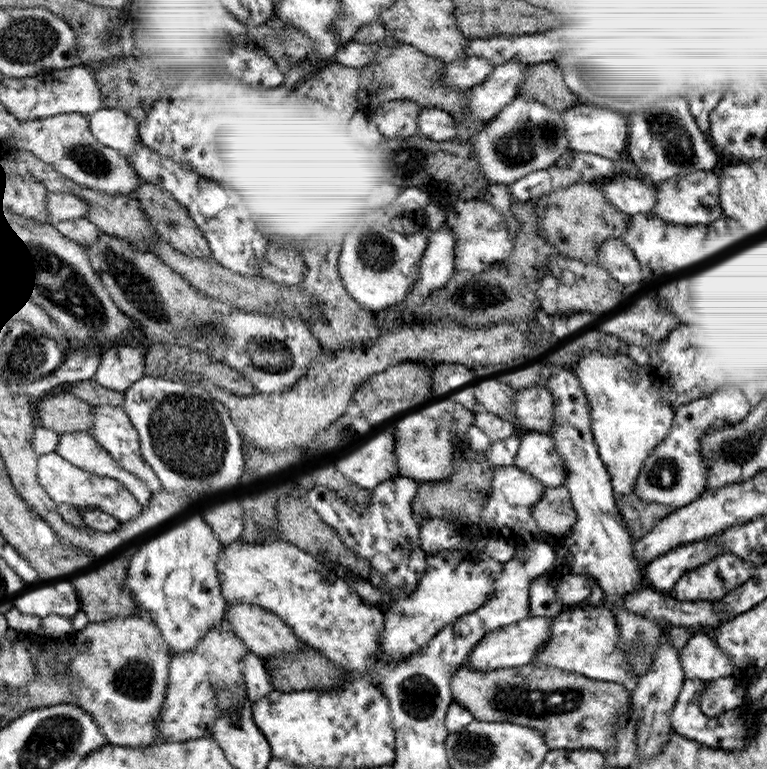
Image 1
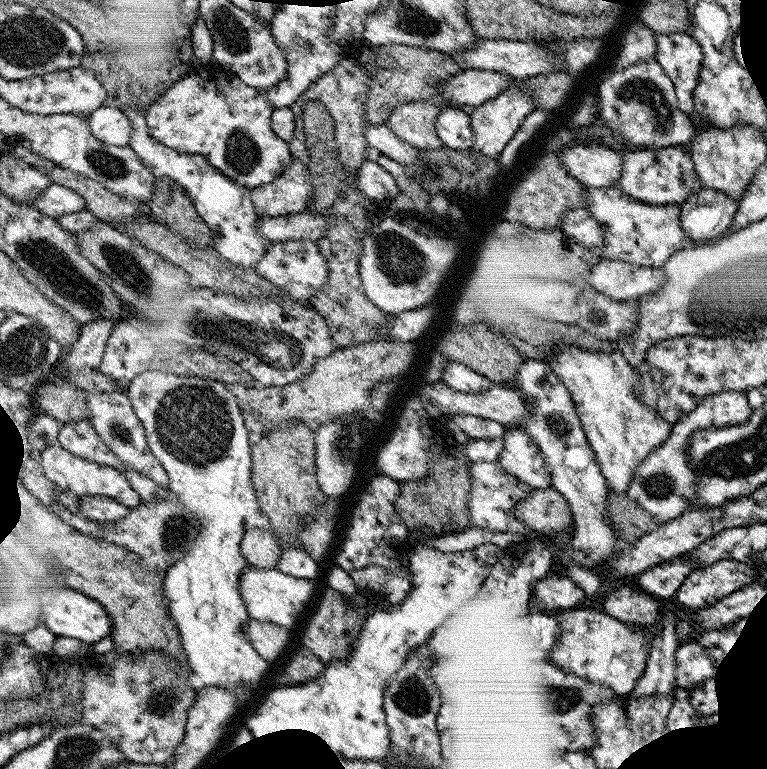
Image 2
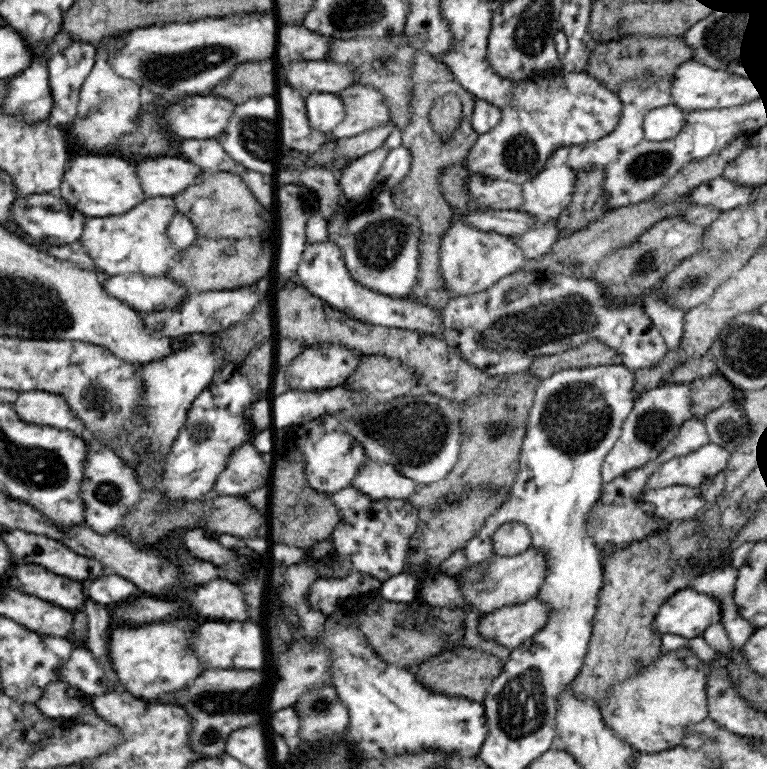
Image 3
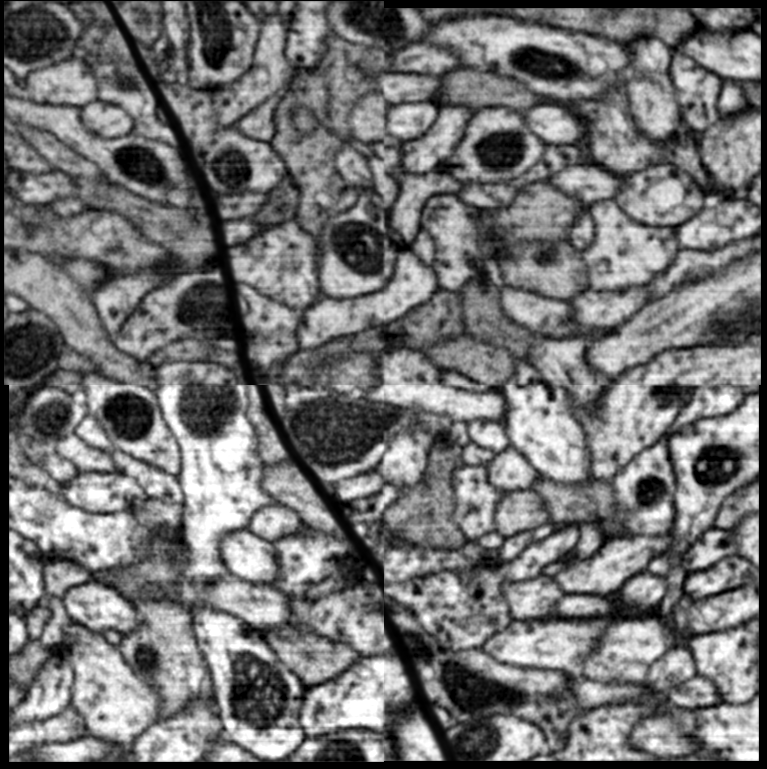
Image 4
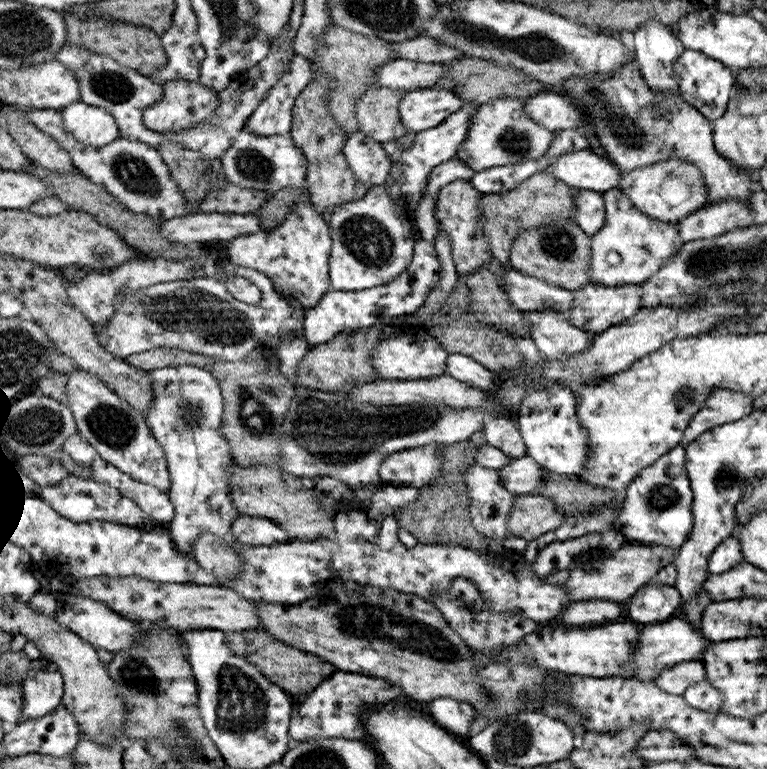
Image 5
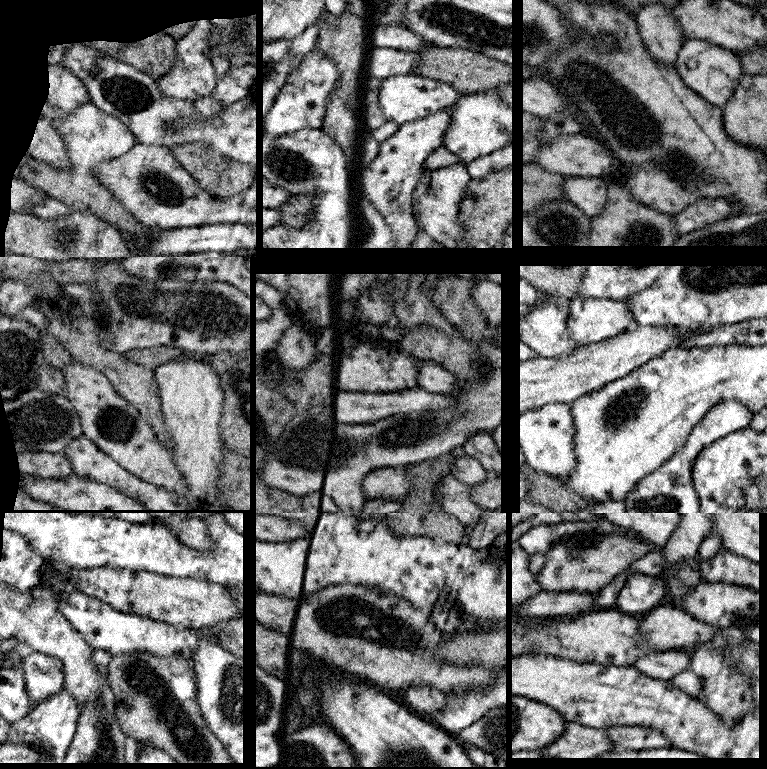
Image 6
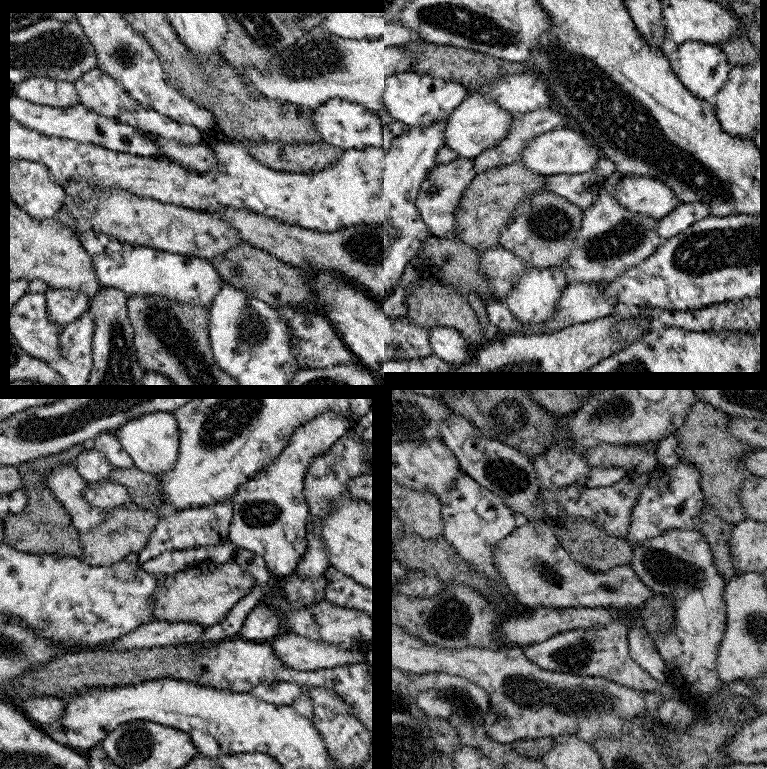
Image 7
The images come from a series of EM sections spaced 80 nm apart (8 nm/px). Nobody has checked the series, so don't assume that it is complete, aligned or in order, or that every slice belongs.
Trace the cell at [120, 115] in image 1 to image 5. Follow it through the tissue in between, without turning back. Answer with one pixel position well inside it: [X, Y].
[92, 126]

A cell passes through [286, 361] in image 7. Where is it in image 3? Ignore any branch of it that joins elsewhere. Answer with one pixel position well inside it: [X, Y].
[576, 416]

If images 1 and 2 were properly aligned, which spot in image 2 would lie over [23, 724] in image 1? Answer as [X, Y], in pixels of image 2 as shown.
[45, 742]

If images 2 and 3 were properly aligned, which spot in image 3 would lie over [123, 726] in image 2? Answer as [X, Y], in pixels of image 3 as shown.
[660, 714]

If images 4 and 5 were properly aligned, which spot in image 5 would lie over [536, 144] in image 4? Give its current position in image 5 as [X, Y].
[548, 134]

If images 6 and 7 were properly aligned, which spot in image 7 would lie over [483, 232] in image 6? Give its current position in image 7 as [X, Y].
[483, 230]

